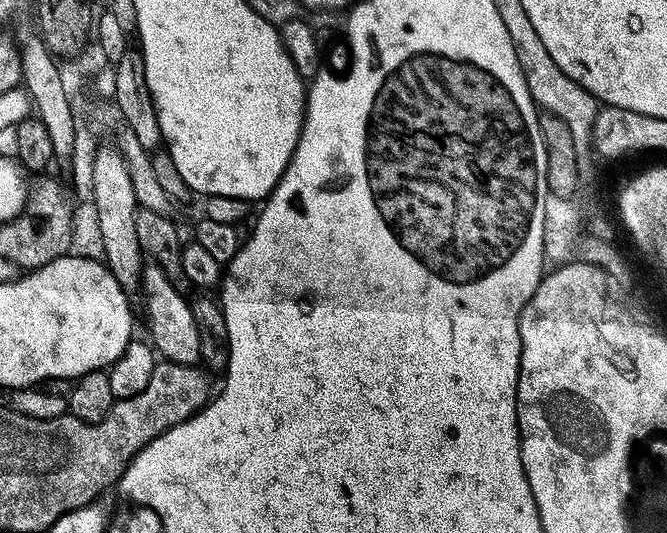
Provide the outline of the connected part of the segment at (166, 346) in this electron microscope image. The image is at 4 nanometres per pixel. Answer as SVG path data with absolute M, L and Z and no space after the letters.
M148 262L140 274L139 295L144 295L144 320L148 323L148 336L157 357L161 361L169 360L175 364L199 365L200 343L198 326L194 326L194 314L191 303L172 285L172 280L161 265Z

